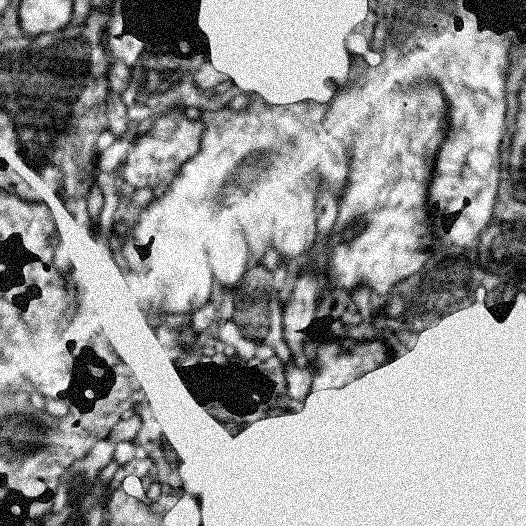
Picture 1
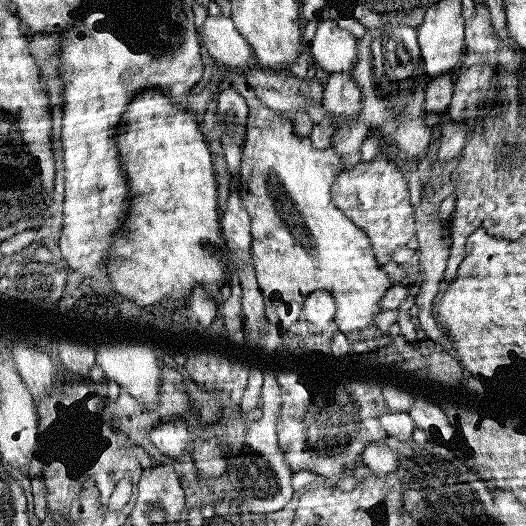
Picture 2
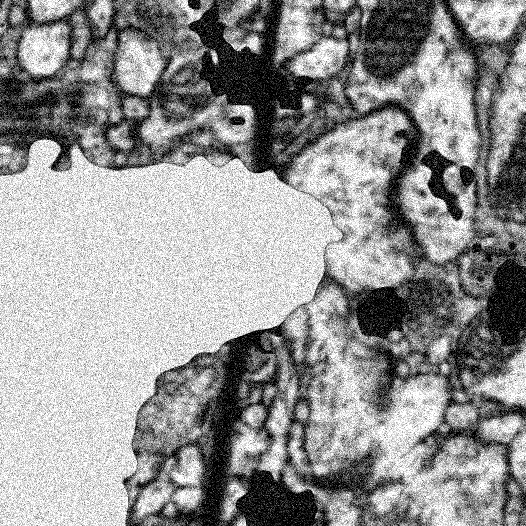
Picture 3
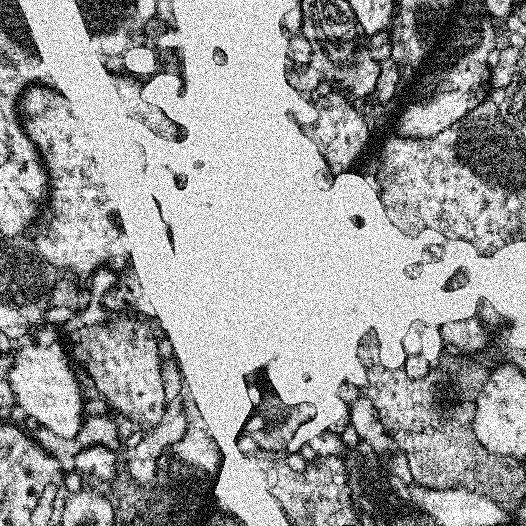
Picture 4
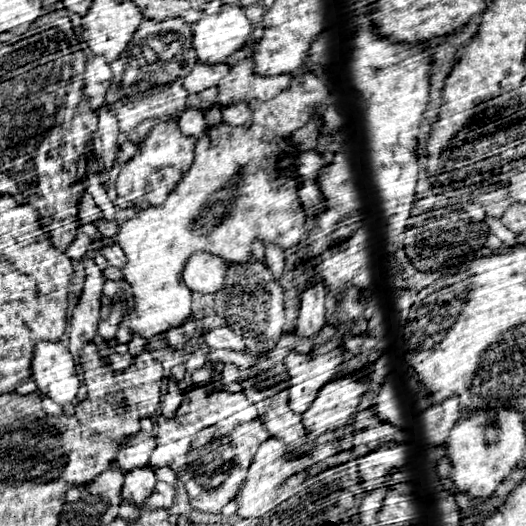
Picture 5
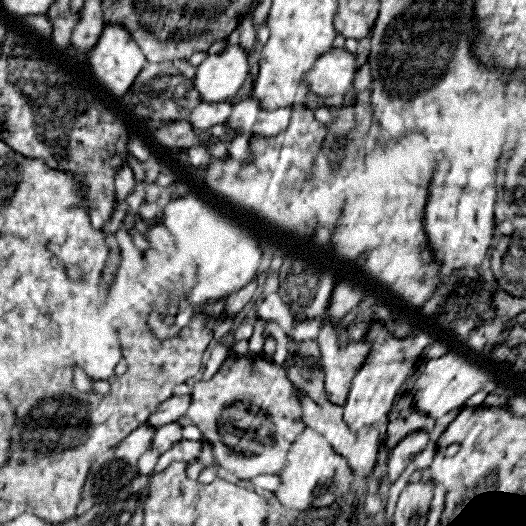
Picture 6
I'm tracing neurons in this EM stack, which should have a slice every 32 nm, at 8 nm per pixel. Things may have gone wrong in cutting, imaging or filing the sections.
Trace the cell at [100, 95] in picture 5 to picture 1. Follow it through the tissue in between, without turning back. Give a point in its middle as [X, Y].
[120, 76]

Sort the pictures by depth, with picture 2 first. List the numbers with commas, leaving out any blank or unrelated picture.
2, 3, 4, 1, 6, 5

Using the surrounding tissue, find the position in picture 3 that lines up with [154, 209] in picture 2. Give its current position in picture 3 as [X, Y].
[361, 199]

